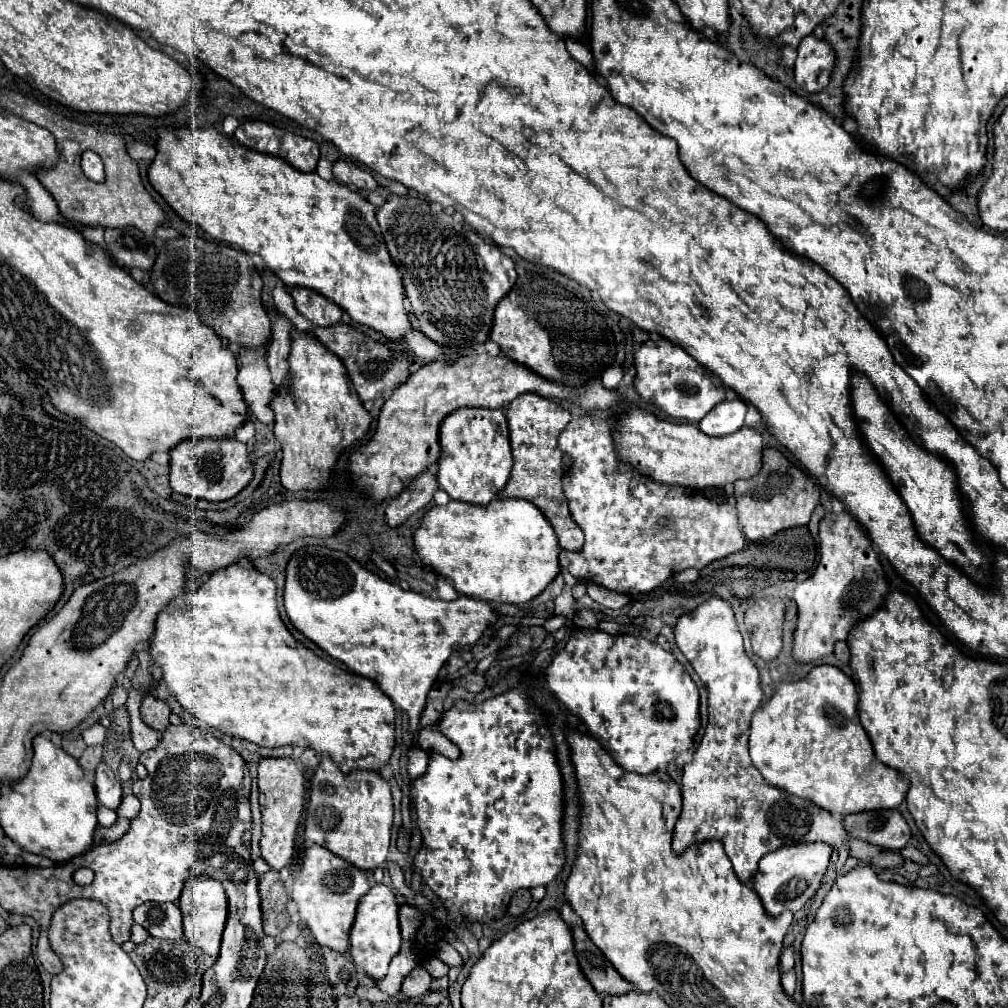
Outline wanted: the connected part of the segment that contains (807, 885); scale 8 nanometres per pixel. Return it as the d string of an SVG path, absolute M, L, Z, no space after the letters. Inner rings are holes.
M808 843L808 845L786 845L778 851L772 851L760 859L760 867L752 877L752 887L758 893L766 913L770 917L778 917L782 911L800 911L806 901L820 887L822 875L830 861L830 845L826 843Z

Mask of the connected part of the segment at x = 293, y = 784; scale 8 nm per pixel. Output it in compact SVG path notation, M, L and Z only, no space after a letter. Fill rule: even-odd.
M264 757L258 763L258 787L260 787L260 805L262 805L260 853L272 869L280 871L290 863L294 855L294 839L304 811L304 791L306 791L304 771L294 759Z

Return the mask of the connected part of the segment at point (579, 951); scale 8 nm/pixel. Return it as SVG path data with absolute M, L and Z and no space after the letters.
M574 927L574 947L580 967L586 979L600 995L624 995L630 993L634 987L630 981L620 977L620 973L610 965L610 961L602 955L602 951L590 941L582 927Z

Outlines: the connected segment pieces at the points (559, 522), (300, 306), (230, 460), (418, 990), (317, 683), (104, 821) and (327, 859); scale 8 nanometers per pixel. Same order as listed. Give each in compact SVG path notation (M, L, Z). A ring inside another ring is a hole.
M524 393L508 405L506 419L510 429L514 469L506 487L500 491L500 497L502 499L522 497L534 503L552 523L562 549L566 551L582 549L584 537L582 537L582 531L576 527L574 519L570 517L568 501L560 483L564 471L562 471L562 451L558 449L558 437L570 423L570 413L556 401L544 399L536 393Z
M294 287L290 293L294 299L296 311L302 317L306 317L308 321L312 321L314 325L330 327L330 325L340 321L342 309L338 305L334 305L332 301L324 299L320 293L306 289L306 287Z
M186 439L170 451L170 487L176 493L208 501L224 501L240 493L250 481L252 463L248 459L248 449L236 439Z
M416 967L406 975L402 983L402 993L406 997L420 997L430 989L430 983L432 983L432 977L428 975L428 971L424 967Z
M232 563L228 567L216 569L214 573L208 575L208 583L202 583L192 593L184 593L184 595L176 597L158 615L156 631L154 631L154 637L152 637L152 643L150 643L150 657L152 657L152 663L162 669L162 679L164 679L166 687L170 689L170 693L176 697L176 701L184 709L188 709L198 721L206 723L208 727L212 727L212 729L216 729L224 735L240 737L240 739L252 741L252 743L262 745L262 747L282 747L282 745L310 747L310 749L316 749L318 753L328 753L344 773L348 773L350 769L378 771L390 759L390 753L394 749L394 705L392 705L392 701L378 689L378 685L374 681L360 677L360 675L354 675L350 671L344 671L344 669L336 667L334 663L330 663L322 657L316 657L302 643L298 643L290 635L290 631L286 629L286 625L282 623L282 619L278 615L274 581L270 577L266 577L264 573L256 571L254 567L244 567L242 563Z
M98 807L98 825L100 827L112 827L114 823L116 823L116 811L110 811L110 809L106 809L106 807Z
M310 845L304 855L302 871L294 881L292 899L298 905L302 921L308 925L312 935L322 947L330 947L334 951L348 951L348 931L352 930L352 921L356 905L368 893L368 873L364 869L356 869L348 861L338 859L334 853L320 845Z

